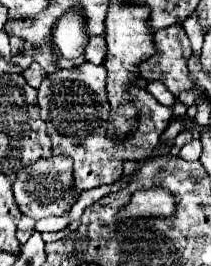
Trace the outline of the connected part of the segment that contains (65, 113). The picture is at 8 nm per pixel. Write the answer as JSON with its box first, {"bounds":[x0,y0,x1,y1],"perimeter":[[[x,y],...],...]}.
{"bounds":[37,63,173,193],"perimeter":[[[83,63],[75,69],[57,69],[55,73],[47,75],[39,87],[37,103],[41,109],[41,119],[45,121],[47,133],[53,141],[53,153],[69,155],[73,159],[73,179],[77,193],[103,183],[115,183],[121,179],[123,163],[129,159],[147,159],[159,143],[159,135],[167,129],[173,117],[171,107],[157,103],[145,89],[129,85],[129,95],[137,109],[137,127],[125,137],[109,137],[109,101],[105,77],[107,71],[103,65]]]}

